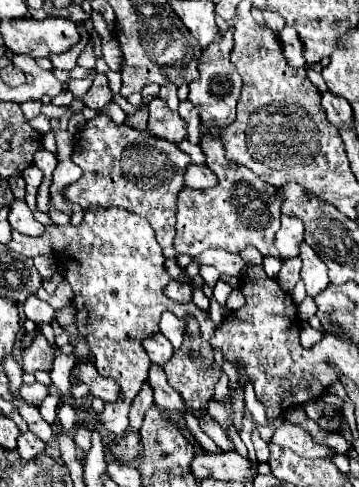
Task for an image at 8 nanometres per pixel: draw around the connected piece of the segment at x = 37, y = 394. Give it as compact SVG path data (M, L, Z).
M33 383L32 385L23 384L20 389L20 396L26 399L26 403L40 405L46 395L48 395L48 389L44 385L40 385L40 383Z

